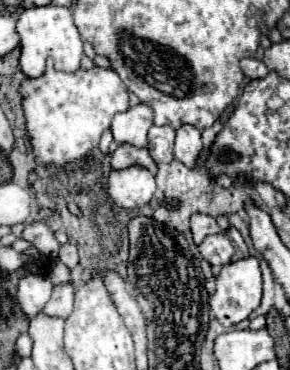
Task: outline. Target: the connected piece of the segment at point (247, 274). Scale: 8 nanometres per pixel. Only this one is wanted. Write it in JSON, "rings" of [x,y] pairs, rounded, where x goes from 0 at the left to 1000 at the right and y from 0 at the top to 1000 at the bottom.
{"rings":[[[848,692],[828,703],[807,703],[793,714],[772,714],[759,741],[745,746],[745,784],[738,795],[724,795],[724,832],[745,854],[745,865],[793,886],[821,870],[834,870],[841,859],[855,859],[897,822],[903,805],[903,741],[897,741],[897,719],[890,703],[876,692]]]}

